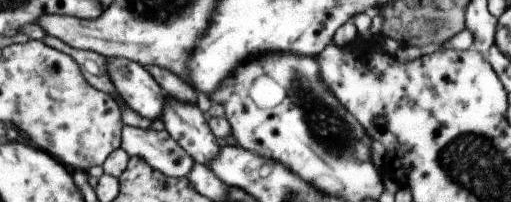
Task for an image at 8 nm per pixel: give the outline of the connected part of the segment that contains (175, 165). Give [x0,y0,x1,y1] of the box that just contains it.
[120,125,194,178]

